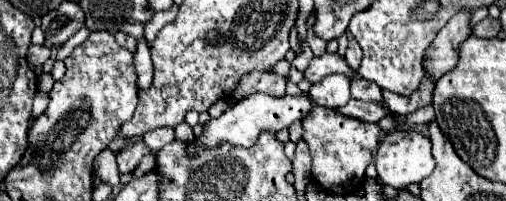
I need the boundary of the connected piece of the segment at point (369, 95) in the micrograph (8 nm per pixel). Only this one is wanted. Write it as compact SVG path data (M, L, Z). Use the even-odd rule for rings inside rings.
M355 78L351 82L351 96L357 98L357 100L363 100L363 102L383 102L383 94L381 94L381 88L375 86L373 82L365 82L361 78Z

